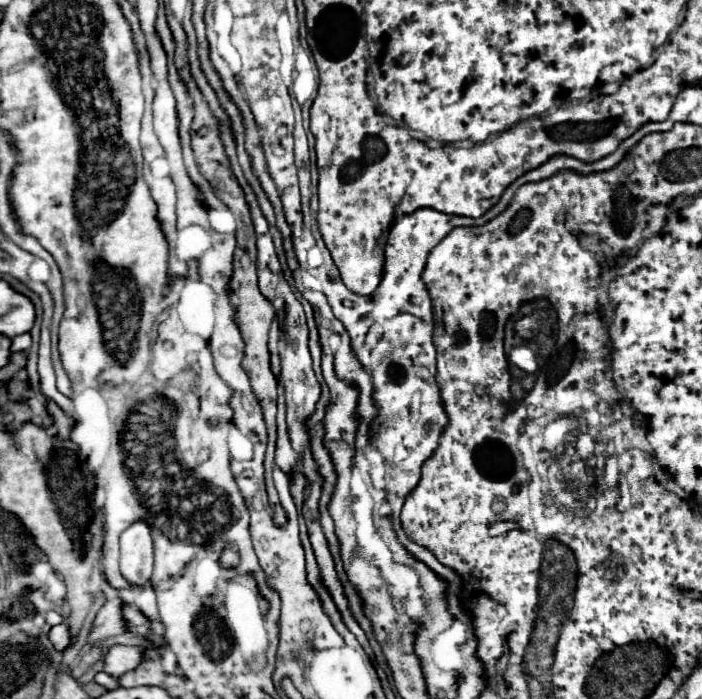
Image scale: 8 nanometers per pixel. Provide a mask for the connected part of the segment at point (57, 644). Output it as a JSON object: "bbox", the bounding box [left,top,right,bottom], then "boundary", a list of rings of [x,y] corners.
{"bbox":[48,623,72,651],"boundary":[[[60,623],[60,625],[50,627],[48,639],[50,639],[50,643],[54,645],[56,651],[64,651],[64,647],[68,647],[68,643],[70,643],[72,637],[70,637],[70,631],[68,631],[66,623]]]}

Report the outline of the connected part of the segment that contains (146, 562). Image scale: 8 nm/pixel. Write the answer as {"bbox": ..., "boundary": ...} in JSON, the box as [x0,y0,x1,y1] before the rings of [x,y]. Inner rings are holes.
{"bbox":[120,521,154,585],"boundary":[[[144,521],[133,523],[120,536],[120,571],[130,585],[146,585],[150,581],[154,566],[154,548],[151,527]]]}

